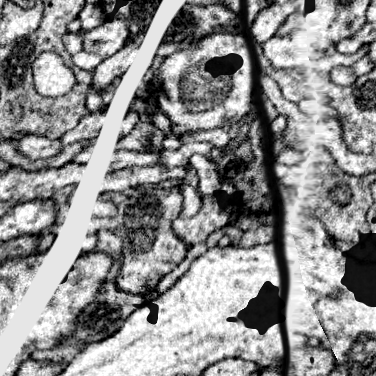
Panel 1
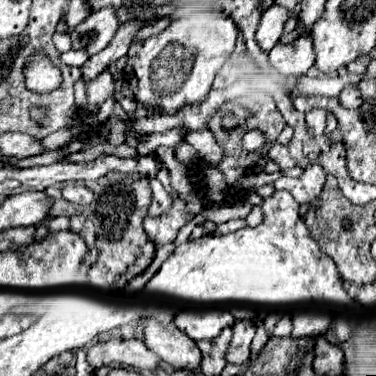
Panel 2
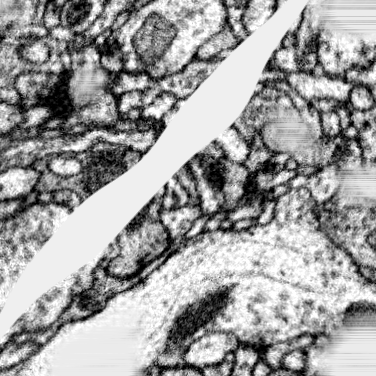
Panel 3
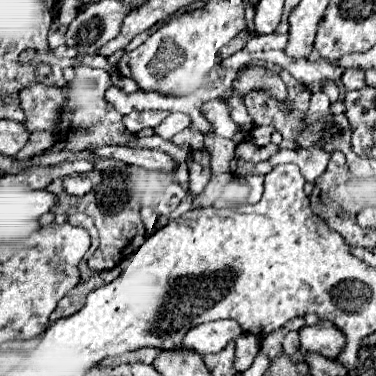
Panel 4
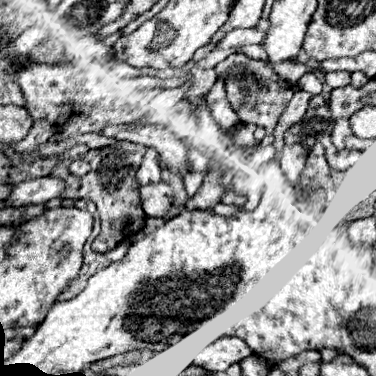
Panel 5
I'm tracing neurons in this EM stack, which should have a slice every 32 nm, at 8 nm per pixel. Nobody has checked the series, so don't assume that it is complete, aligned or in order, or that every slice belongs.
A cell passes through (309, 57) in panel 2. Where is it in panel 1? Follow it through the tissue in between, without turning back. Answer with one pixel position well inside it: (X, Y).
(295, 51)

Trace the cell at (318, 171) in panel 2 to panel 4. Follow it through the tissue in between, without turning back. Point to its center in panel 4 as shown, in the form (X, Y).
(312, 162)

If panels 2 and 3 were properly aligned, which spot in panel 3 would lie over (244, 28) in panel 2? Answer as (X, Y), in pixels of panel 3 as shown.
(232, 10)

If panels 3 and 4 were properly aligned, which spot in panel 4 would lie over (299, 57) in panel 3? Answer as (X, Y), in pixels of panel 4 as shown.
(295, 40)

